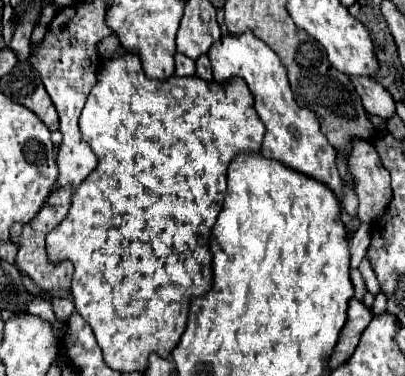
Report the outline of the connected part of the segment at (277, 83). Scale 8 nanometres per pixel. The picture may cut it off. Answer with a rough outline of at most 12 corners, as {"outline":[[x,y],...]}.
{"outline":[[253,32],[207,54],[243,78],[265,124],[261,154],[343,200],[335,148],[301,110],[279,56]]}

